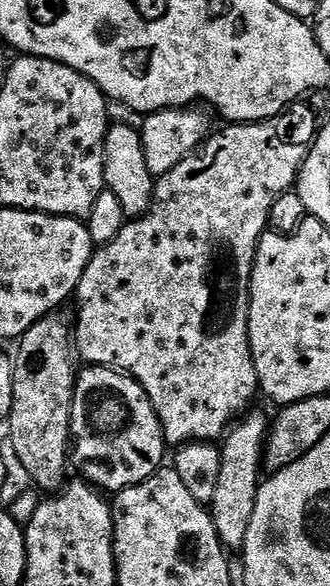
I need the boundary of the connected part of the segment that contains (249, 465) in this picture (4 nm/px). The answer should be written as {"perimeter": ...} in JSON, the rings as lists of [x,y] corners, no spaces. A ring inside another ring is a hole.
{"perimeter":[[[258,409],[250,410],[230,426],[220,444],[222,464],[219,483],[215,488],[211,502],[213,524],[222,547],[226,549],[244,548],[247,537],[247,525],[251,525],[251,513],[255,513],[257,489],[263,479],[263,456],[265,454],[265,436],[269,433],[270,420]]]}

